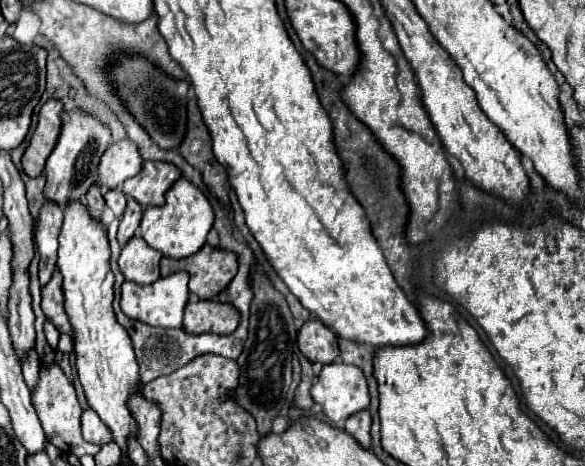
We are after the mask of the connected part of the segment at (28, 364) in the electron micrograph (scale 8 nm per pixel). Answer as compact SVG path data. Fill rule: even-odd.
M30 349L30 353L22 359L24 379L26 379L26 385L28 385L30 389L34 389L34 381L38 379L38 369L40 369L40 359L38 359L38 353L36 353L36 349Z

